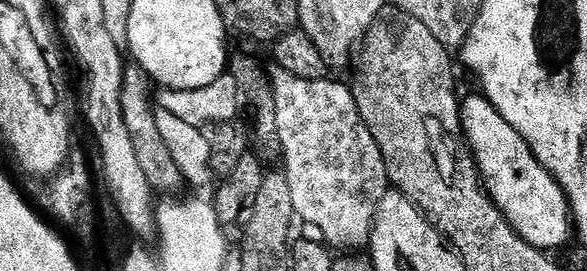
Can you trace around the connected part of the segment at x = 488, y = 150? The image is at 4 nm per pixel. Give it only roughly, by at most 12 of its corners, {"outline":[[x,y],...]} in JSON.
{"outline":[[482,94],[460,127],[482,187],[530,246],[569,243],[568,200]]}

